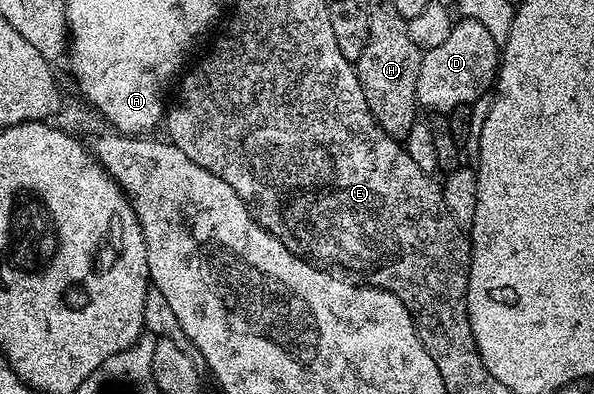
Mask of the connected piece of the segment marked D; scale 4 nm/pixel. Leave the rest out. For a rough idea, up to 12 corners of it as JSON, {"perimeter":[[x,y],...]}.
{"perimeter":[[459,18],[425,52],[419,108],[450,113],[495,86],[499,40]]}

